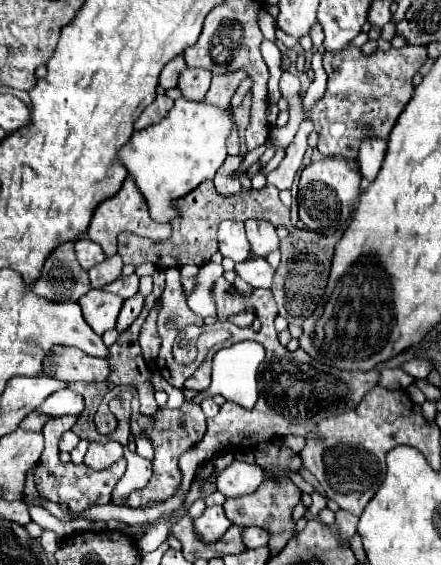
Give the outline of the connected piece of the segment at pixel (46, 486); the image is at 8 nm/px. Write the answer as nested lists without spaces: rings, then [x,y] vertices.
[[[61,416],[55,420],[49,420],[47,426],[43,428],[43,436],[45,436],[45,450],[41,454],[41,460],[35,468],[35,484],[41,496],[53,500],[53,502],[89,502],[89,506],[95,504],[109,504],[111,502],[111,492],[115,488],[115,484],[121,480],[121,476],[125,474],[125,458],[121,458],[117,464],[113,464],[111,468],[105,470],[91,470],[85,466],[75,466],[73,462],[63,464],[59,460],[59,436],[67,430],[71,430],[71,426],[77,422],[79,416]]]

